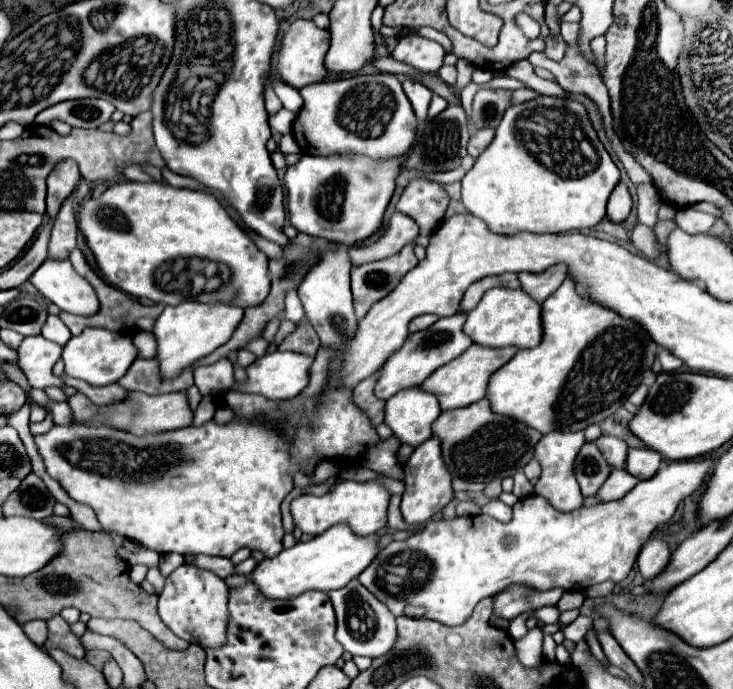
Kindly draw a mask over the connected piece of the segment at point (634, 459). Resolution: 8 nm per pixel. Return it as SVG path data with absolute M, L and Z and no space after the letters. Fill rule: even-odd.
M630 448L628 450L626 470L640 480L654 476L660 464L662 464L662 456L658 452L652 452L650 448Z

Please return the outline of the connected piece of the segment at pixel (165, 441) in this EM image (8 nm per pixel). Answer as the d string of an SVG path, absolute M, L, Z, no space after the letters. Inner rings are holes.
M234 418L224 426L210 420L200 428L188 426L142 438L110 426L84 428L68 424L34 436L34 442L46 472L60 482L72 500L92 506L104 530L140 542L158 554L178 552L182 556L206 554L230 558L236 550L248 546L262 550L266 558L276 556L284 548L280 504L294 488L290 472L304 472L292 464L288 440L282 434L278 436L264 418Z

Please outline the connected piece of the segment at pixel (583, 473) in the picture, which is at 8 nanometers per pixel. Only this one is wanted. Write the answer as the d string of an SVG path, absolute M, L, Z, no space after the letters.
M584 444L576 458L576 478L582 496L594 496L608 478L608 472L612 472L612 466L606 464L596 444Z

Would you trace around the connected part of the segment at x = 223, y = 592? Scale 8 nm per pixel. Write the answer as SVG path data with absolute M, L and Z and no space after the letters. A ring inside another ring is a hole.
M182 564L166 578L166 586L160 592L158 600L158 612L160 618L176 636L202 648L216 648L226 642L226 626L228 626L226 604L228 604L228 586L222 578L210 574L204 568Z

